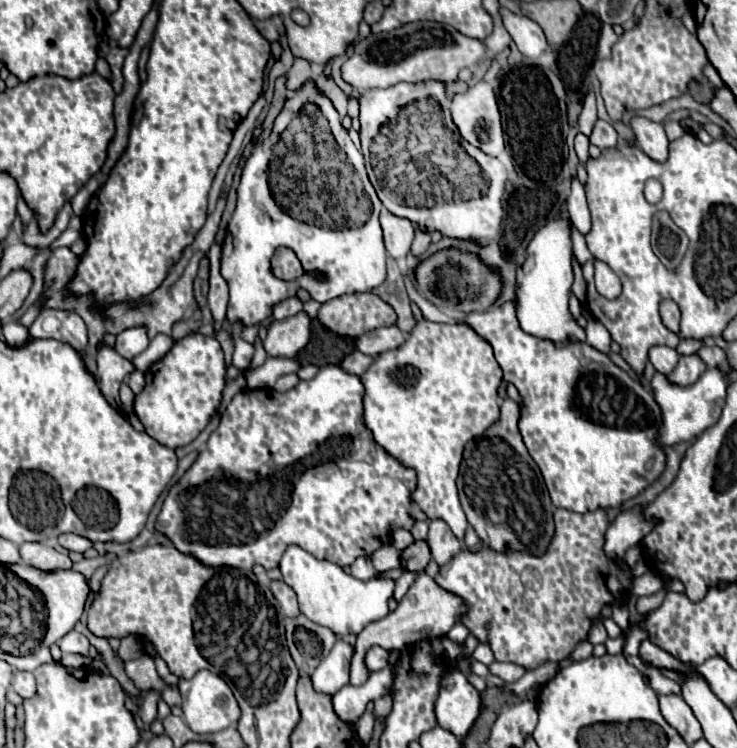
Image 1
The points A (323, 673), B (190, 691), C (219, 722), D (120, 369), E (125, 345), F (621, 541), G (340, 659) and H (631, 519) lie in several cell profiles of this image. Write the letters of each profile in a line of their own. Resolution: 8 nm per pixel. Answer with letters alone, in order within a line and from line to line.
A G
B C
D
E
F H

